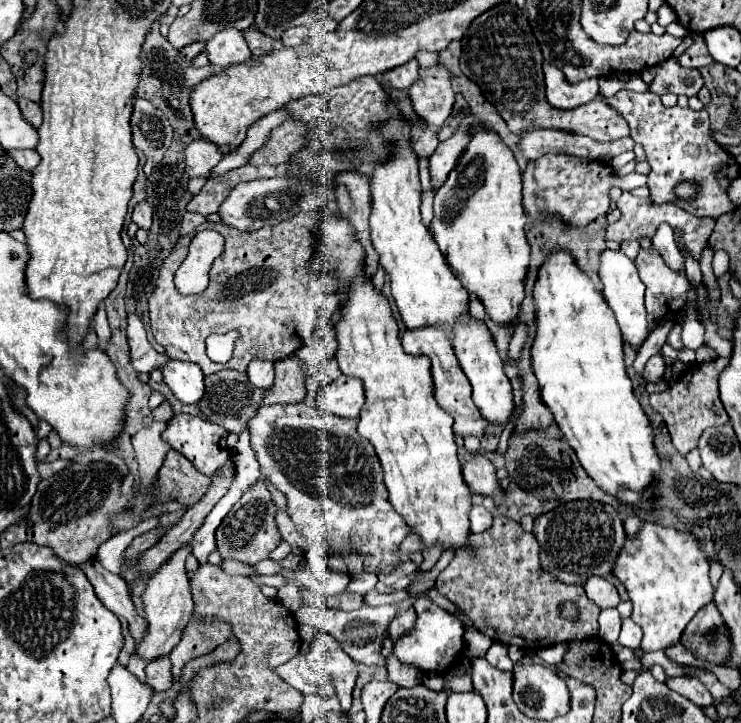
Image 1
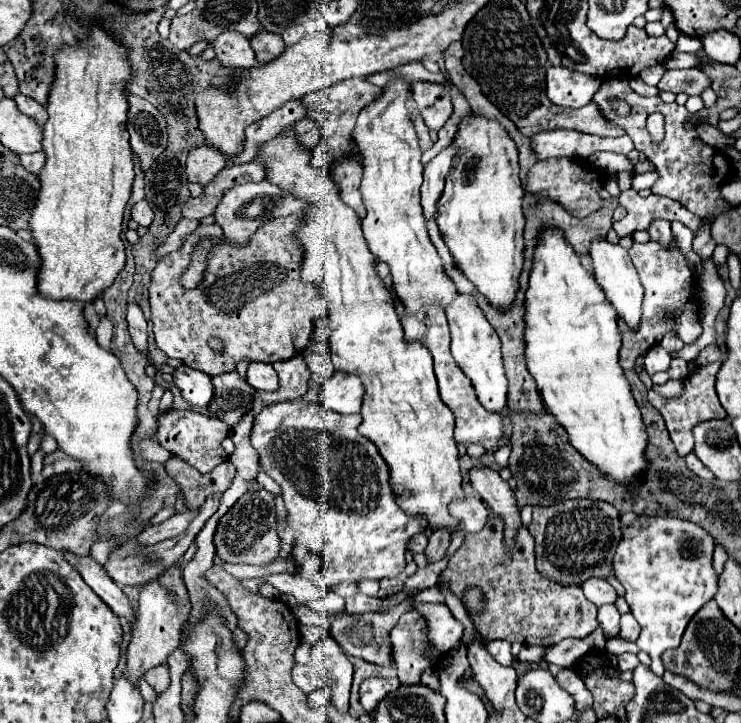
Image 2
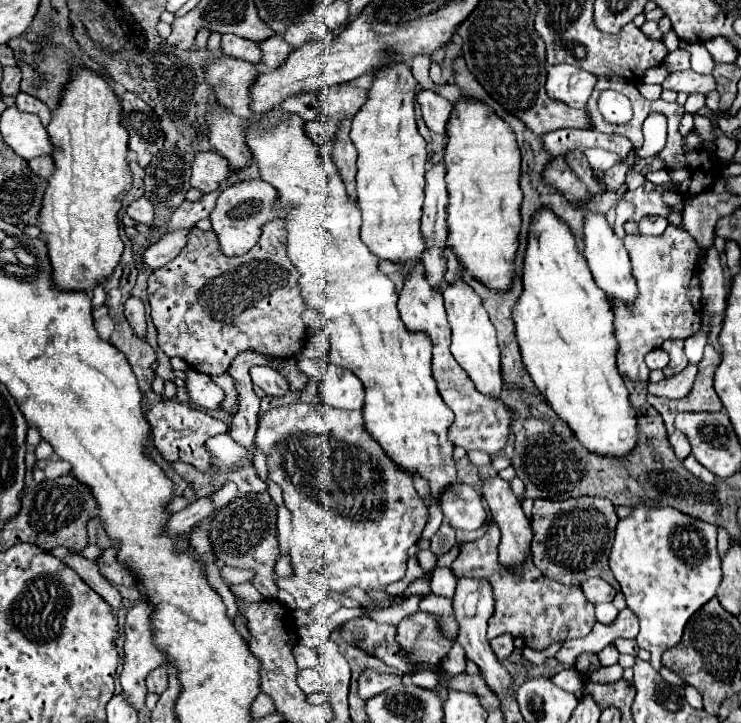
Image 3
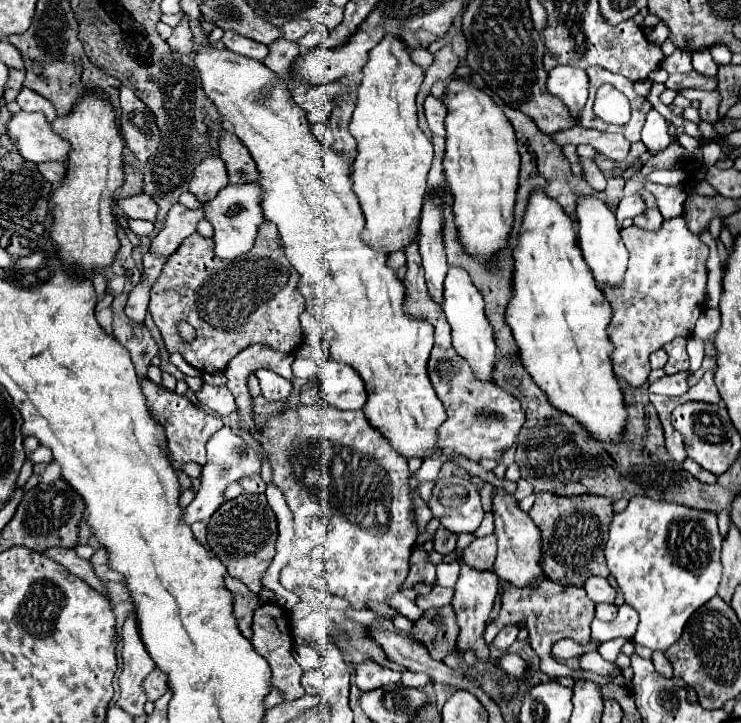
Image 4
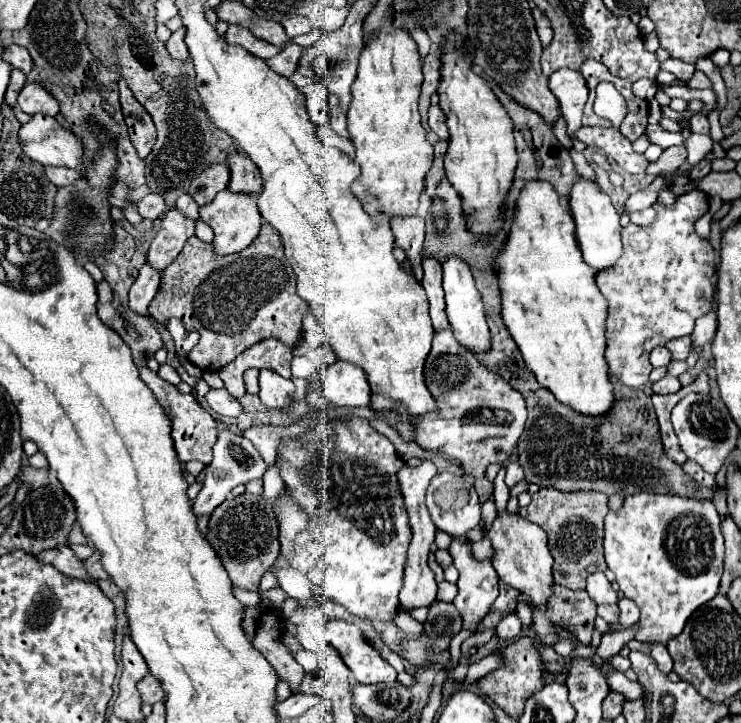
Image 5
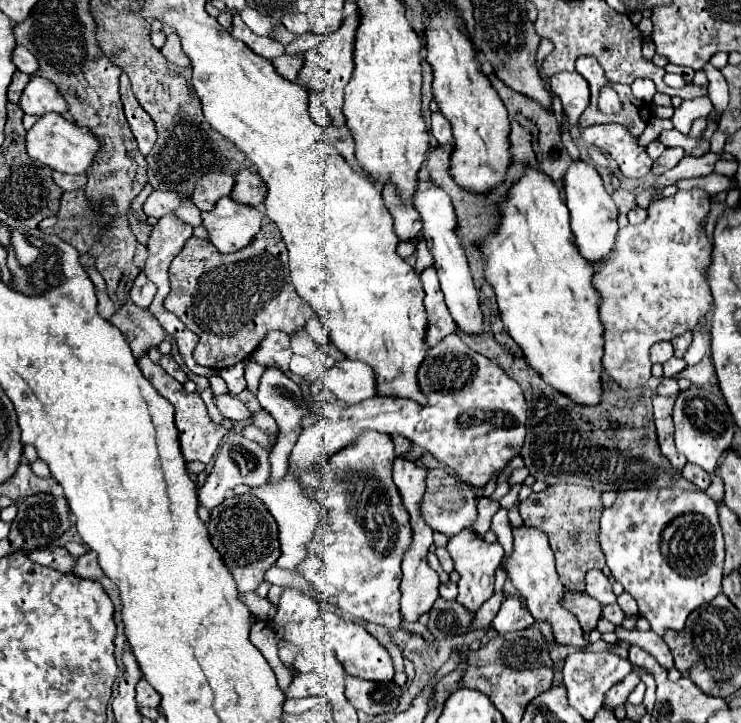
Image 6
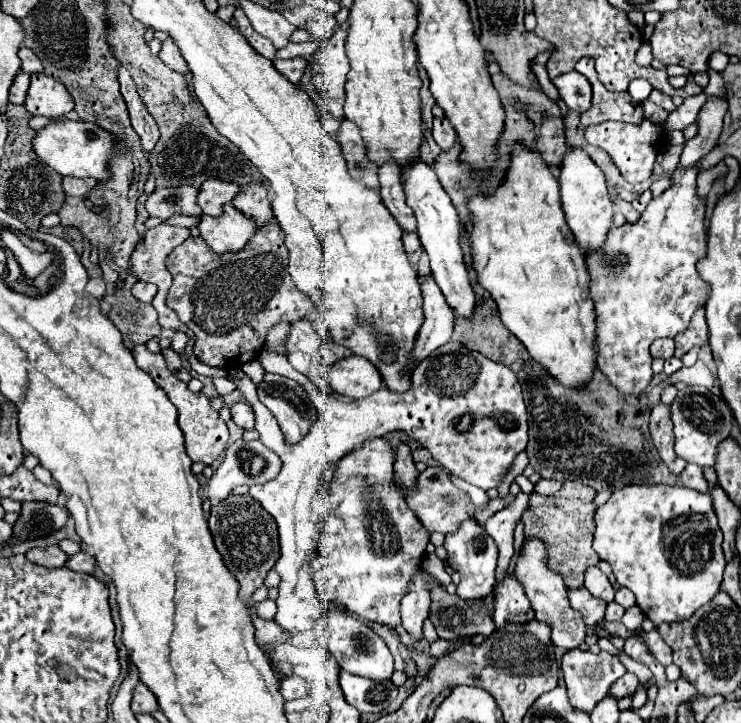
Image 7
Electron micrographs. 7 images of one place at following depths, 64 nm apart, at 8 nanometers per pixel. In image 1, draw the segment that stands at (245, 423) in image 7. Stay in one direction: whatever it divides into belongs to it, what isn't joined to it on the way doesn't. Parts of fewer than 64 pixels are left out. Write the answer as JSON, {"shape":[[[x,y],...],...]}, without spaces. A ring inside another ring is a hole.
{"shape":[[[170,360],[162,366],[164,382],[172,388],[174,396],[184,404],[198,404],[204,398],[206,384],[202,370],[192,362]]]}

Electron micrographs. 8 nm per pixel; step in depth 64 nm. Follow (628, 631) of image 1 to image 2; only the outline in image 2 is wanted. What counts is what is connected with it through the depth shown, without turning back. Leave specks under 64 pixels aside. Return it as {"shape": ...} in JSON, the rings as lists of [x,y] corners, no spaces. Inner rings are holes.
{"shape":[[[628,612],[628,614],[622,614],[622,618],[620,618],[620,634],[618,636],[622,636],[624,640],[636,640],[638,638],[638,634],[640,634],[640,626],[636,624],[636,618]]]}

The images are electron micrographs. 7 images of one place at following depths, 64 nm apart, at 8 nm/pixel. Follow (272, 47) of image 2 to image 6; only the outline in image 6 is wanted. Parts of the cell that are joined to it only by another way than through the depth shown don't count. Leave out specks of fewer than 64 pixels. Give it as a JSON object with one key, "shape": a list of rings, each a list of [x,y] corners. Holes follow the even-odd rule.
{"shape":[[[296,54],[296,56],[280,56],[280,58],[274,58],[272,60],[276,72],[280,76],[284,76],[286,80],[296,80],[298,78],[298,72],[302,70],[302,64],[304,64],[304,56],[302,54]]]}

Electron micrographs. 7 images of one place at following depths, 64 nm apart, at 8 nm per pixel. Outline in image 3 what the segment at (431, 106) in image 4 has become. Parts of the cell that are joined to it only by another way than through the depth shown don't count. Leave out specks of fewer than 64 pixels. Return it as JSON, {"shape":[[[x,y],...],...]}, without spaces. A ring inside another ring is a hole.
{"shape":[[[420,90],[418,102],[422,106],[422,118],[424,118],[426,126],[434,134],[444,134],[446,132],[444,126],[448,122],[450,112],[452,112],[452,104],[434,90]]]}

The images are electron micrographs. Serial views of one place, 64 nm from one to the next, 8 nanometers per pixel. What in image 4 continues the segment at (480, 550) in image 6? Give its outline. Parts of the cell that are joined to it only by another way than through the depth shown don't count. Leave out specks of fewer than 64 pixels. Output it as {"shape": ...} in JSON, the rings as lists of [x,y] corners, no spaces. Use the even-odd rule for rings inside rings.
{"shape":[[[462,554],[458,556],[458,566],[460,566],[460,578],[456,582],[456,594],[452,598],[452,608],[456,610],[456,616],[458,616],[458,626],[460,626],[460,636],[458,636],[458,648],[460,650],[476,650],[476,656],[482,658],[482,660],[488,660],[488,646],[484,644],[482,640],[482,632],[486,628],[486,622],[488,622],[488,616],[490,616],[490,610],[496,602],[496,596],[498,596],[498,576],[488,570],[488,572],[478,572],[476,568],[468,568],[468,564],[464,564],[462,560]]]}

